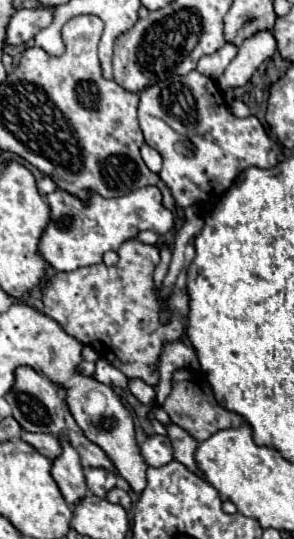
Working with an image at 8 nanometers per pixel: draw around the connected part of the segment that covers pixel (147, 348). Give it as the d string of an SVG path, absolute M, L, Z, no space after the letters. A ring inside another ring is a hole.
M129 239L119 249L117 265L107 267L105 263L97 263L89 267L79 267L77 271L71 271L71 273L55 273L53 279L45 283L45 289L43 289L43 305L45 305L43 313L55 319L69 335L89 345L95 353L99 353L99 357L107 359L113 367L123 371L127 379L137 377L155 387L159 381L157 361L161 355L161 347L169 341L179 341L185 329L185 325L177 317L171 317L167 325L161 325L159 321L163 303L159 301L159 295L153 289L153 271L157 263L159 263L157 247L145 245L137 239Z

